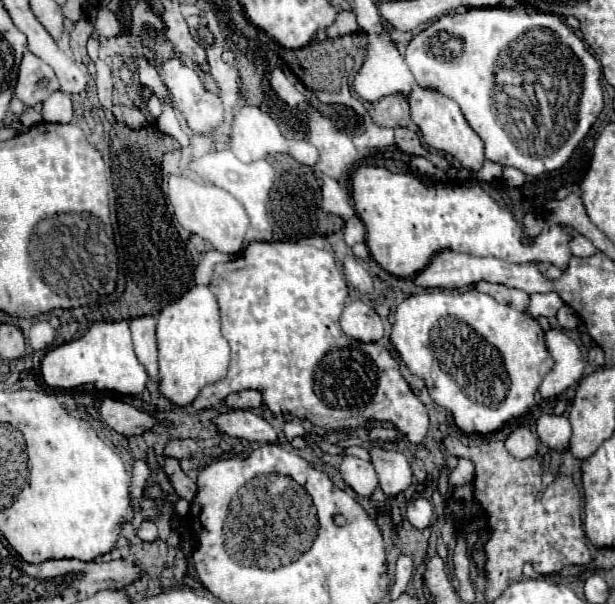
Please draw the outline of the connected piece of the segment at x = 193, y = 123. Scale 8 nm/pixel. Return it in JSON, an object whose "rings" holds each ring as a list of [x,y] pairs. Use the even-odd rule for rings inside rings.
{"rings":[[[171,59],[163,65],[161,77],[173,103],[181,109],[193,131],[209,131],[223,121],[219,97],[203,89],[195,69],[183,65],[179,59]]]}

